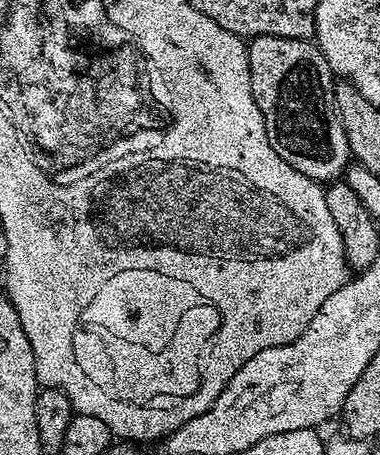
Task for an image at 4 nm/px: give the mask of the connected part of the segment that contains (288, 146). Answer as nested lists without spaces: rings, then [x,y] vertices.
[[[260,35],[249,42],[246,54],[252,95],[260,115],[264,115],[272,151],[308,179],[319,183],[339,180],[352,161],[350,144],[334,102],[336,78],[317,44],[313,40]]]

